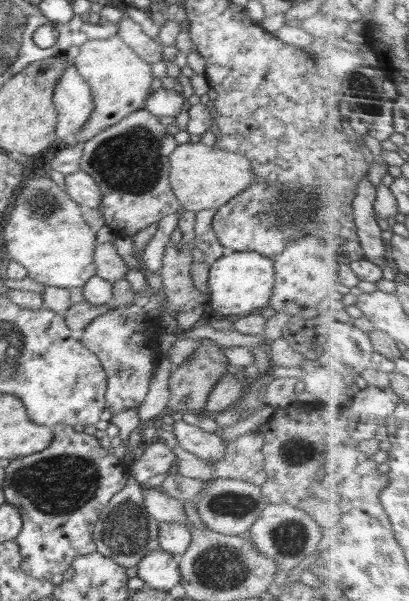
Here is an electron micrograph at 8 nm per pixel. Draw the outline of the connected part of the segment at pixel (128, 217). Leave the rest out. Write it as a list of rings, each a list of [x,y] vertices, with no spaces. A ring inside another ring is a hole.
[[[146,108],[137,110],[83,142],[80,158],[80,169],[100,188],[101,202],[97,209],[104,216],[106,227],[117,237],[133,236],[160,221],[162,216],[176,214],[182,208],[169,184],[169,155],[178,142],[168,135],[157,116]]]

